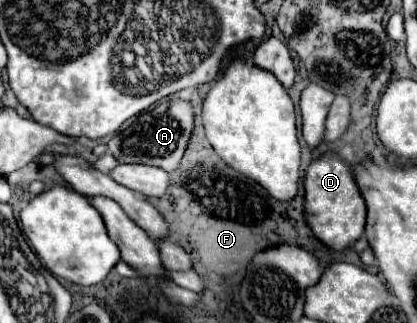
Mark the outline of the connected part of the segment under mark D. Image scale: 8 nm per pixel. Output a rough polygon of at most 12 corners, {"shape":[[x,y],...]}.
{"shape":[[336,154],[304,178],[304,218],[330,250],[364,234],[366,204]]}

